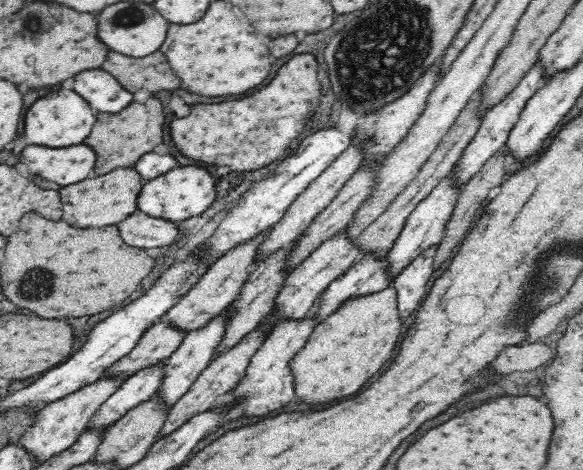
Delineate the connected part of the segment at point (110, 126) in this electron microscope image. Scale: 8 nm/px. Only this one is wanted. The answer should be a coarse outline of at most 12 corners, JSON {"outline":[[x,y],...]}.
{"outline":[[158,99],[100,113],[92,177],[134,165],[164,137]]}

